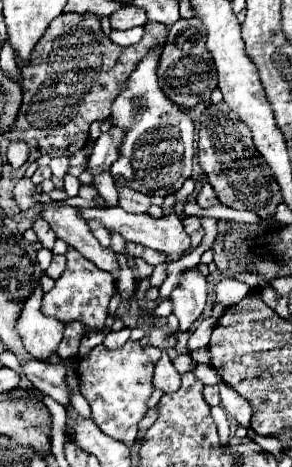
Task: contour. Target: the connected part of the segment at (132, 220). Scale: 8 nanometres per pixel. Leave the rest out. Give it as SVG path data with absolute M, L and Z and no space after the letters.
M116 206L116 208L81 208L80 215L86 221L100 220L110 232L112 230L120 232L128 242L138 242L142 246L148 246L148 248L154 248L154 250L166 254L166 262L162 262L162 268L160 266L154 268L154 272L150 276L150 284L152 286L160 286L166 280L166 274L168 274L166 266L170 262L182 258L186 254L186 250L192 246L190 244L190 236L184 232L182 222L178 220L176 214L168 214L168 216L160 218L160 220L154 220L150 214L128 214L120 206Z

